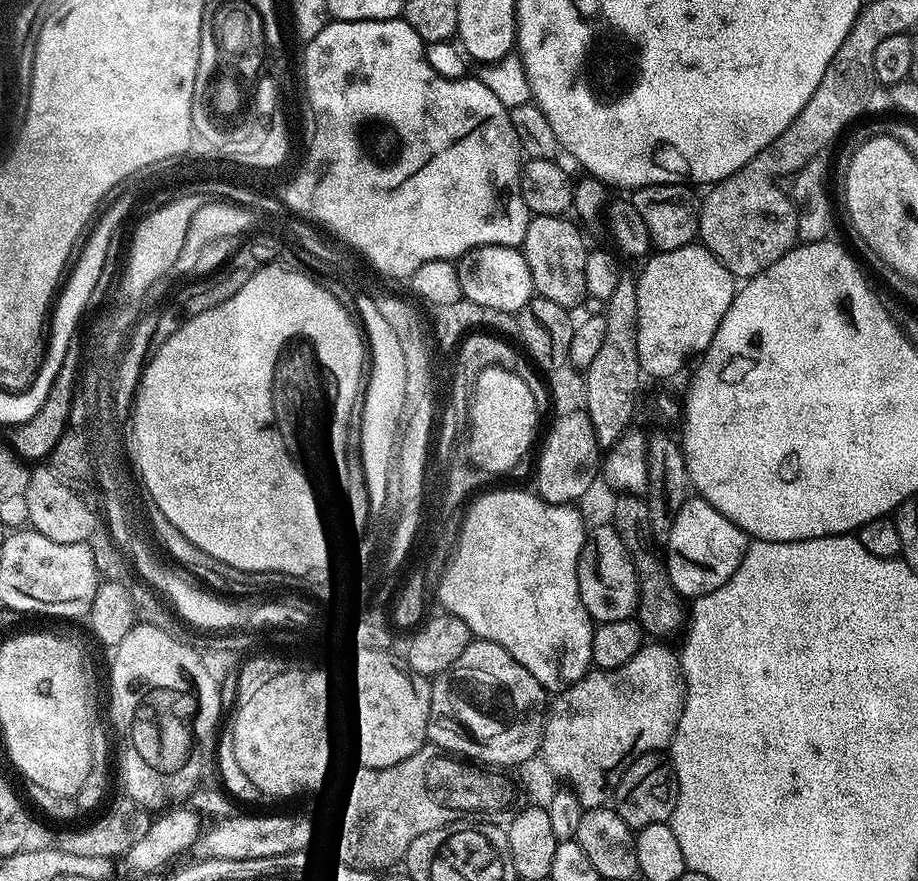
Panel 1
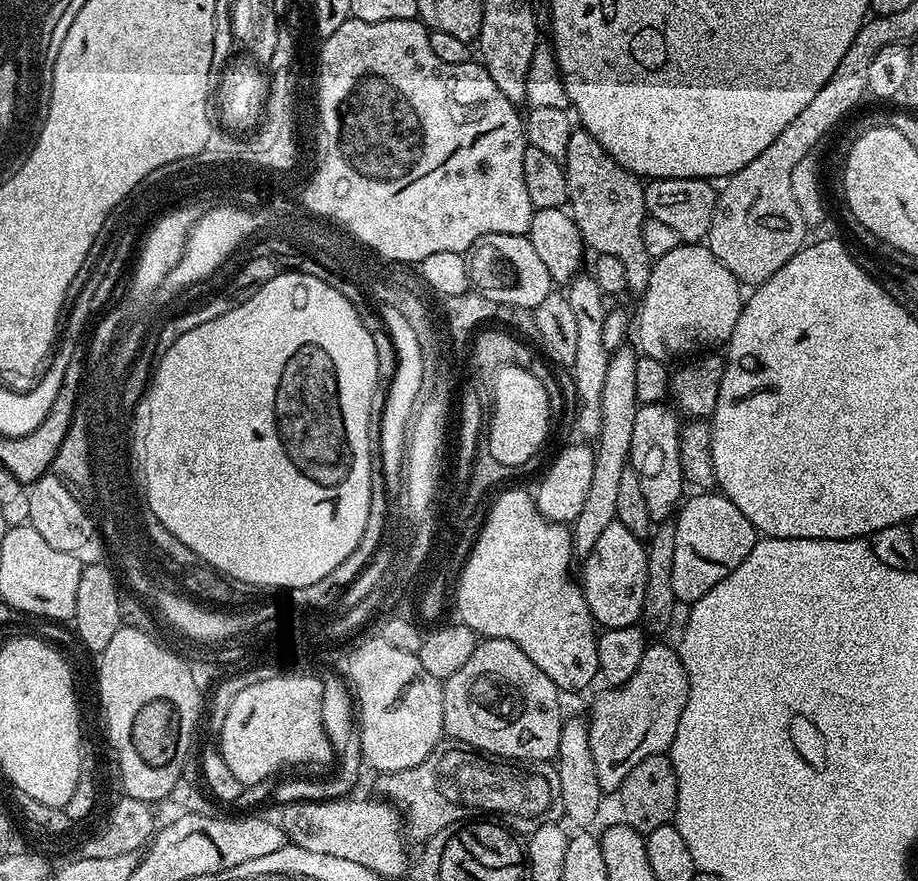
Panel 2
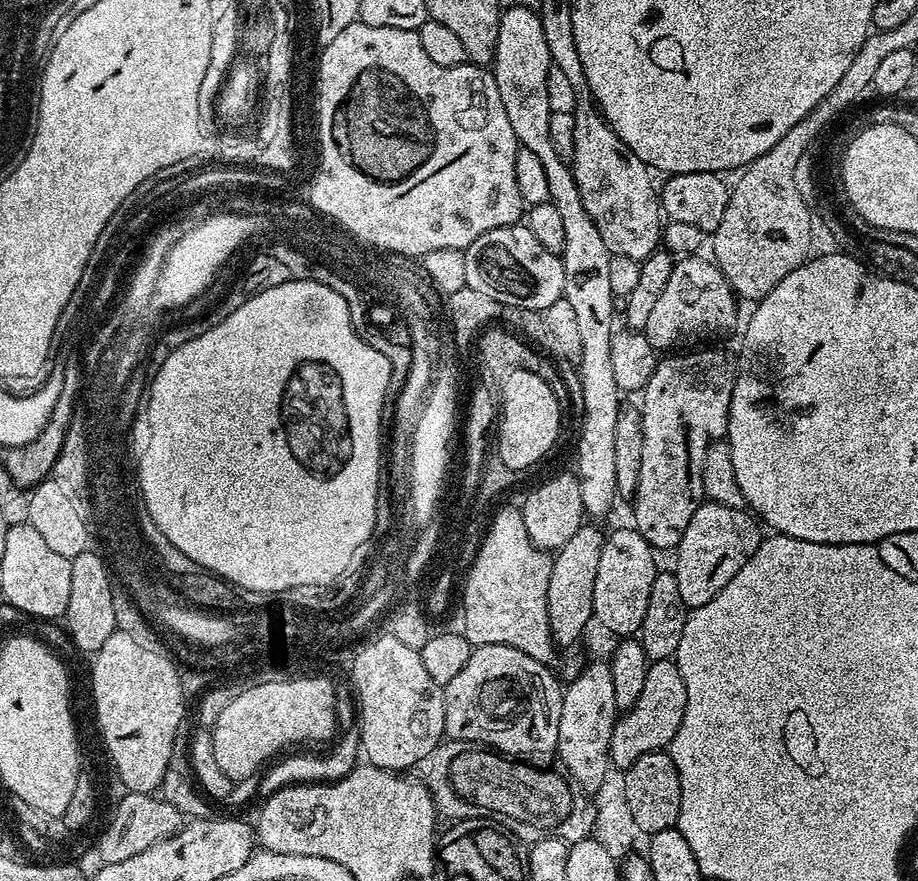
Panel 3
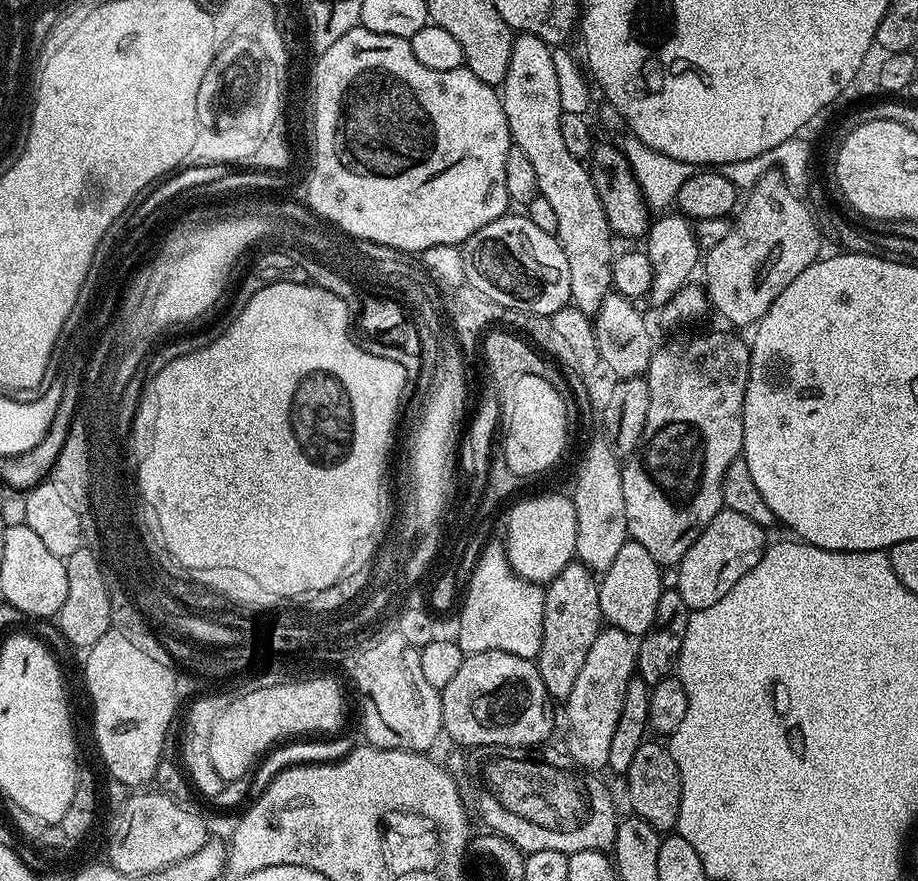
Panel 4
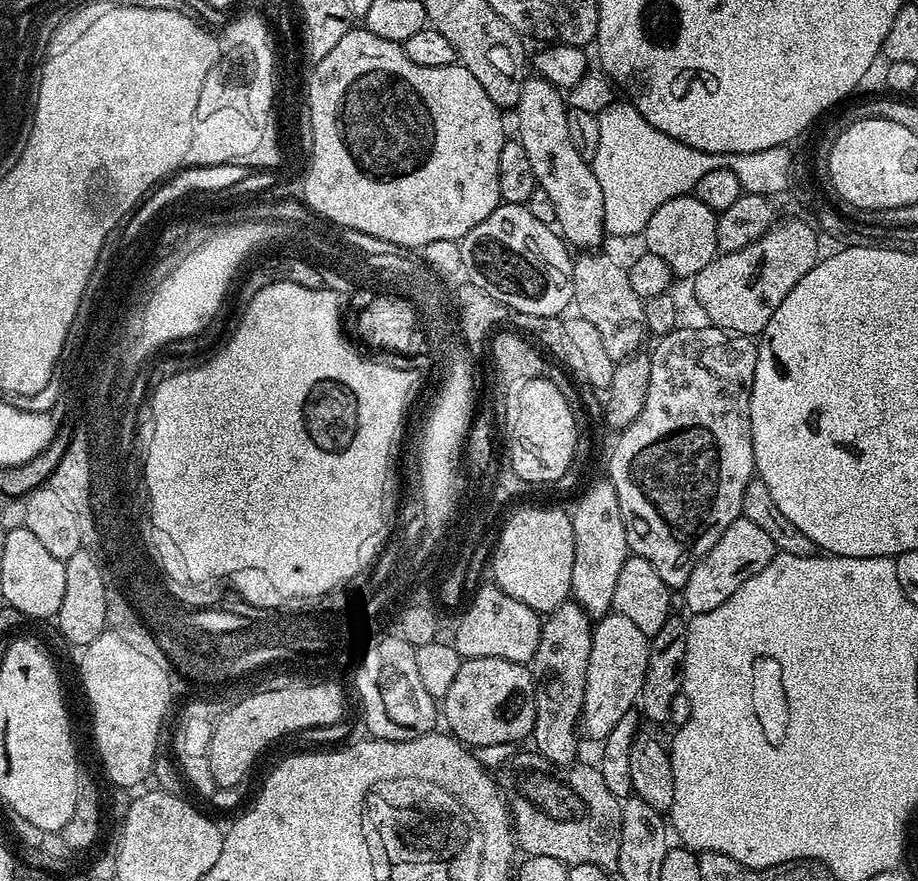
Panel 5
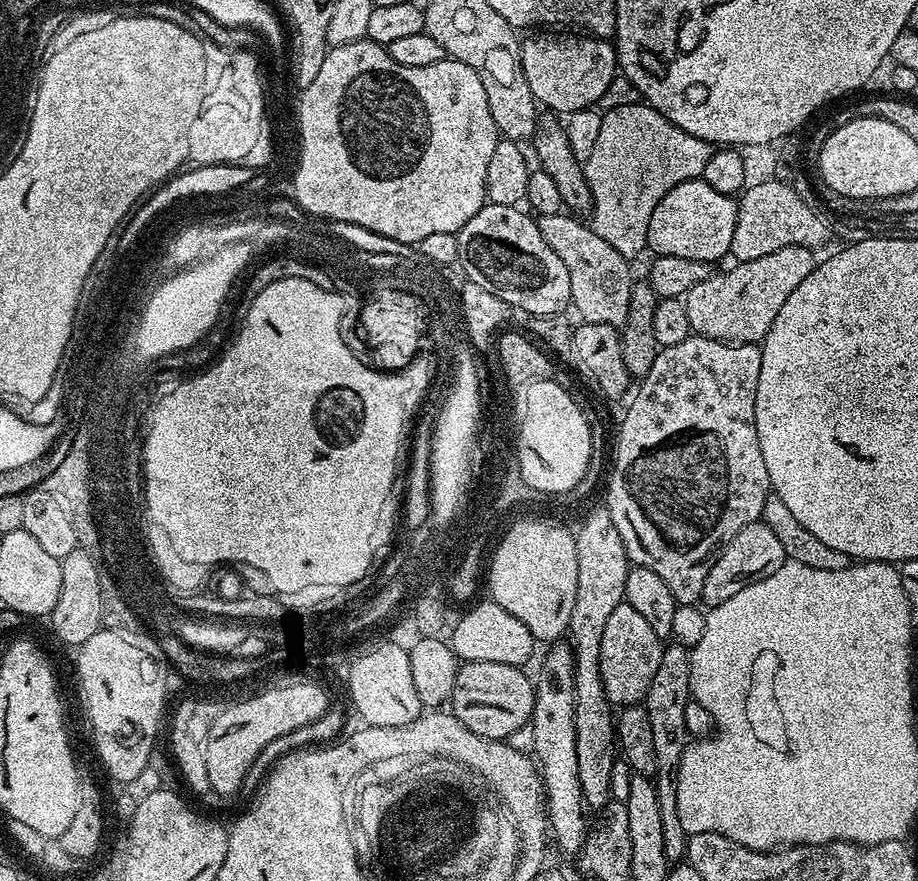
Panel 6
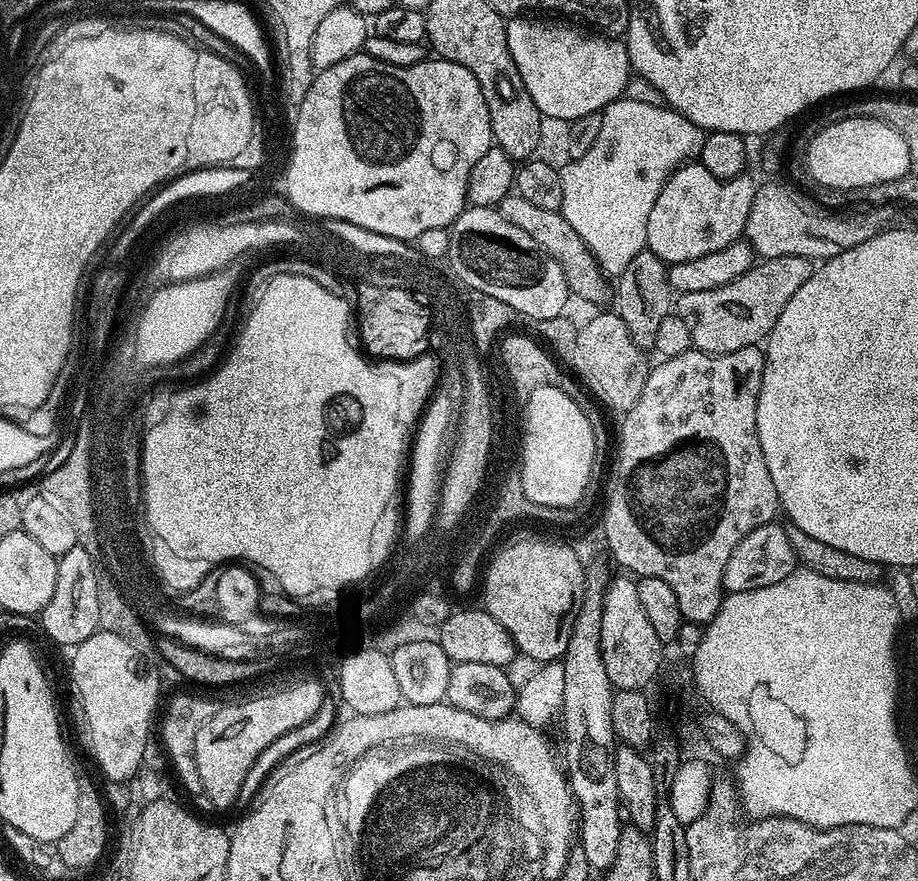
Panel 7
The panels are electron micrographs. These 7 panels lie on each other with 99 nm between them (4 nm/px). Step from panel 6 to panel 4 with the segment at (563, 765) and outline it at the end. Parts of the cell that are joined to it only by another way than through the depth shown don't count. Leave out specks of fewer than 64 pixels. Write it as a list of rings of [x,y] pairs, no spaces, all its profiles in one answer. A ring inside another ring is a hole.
[[[573,562],[548,581],[544,588],[542,646],[535,661],[536,669],[542,674],[542,682],[553,701],[567,701],[582,671],[582,662],[586,662],[586,654],[590,654],[590,646],[594,646],[594,638],[598,638],[603,624],[600,586],[597,573],[592,569]]]

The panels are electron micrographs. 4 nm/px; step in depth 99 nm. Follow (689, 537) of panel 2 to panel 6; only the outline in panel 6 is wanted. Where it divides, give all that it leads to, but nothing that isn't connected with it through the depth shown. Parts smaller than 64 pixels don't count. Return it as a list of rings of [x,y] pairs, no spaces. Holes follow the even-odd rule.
[[[763,522],[748,524],[738,530],[731,542],[716,553],[706,574],[700,600],[706,602],[708,608],[717,608],[719,604],[726,602],[726,598],[738,594],[742,586],[750,586],[750,582],[762,582],[762,578],[770,578],[770,574],[774,574],[774,570],[778,570],[778,566],[782,566],[785,559],[782,542],[778,542],[778,537],[774,530],[770,530],[770,526]]]

